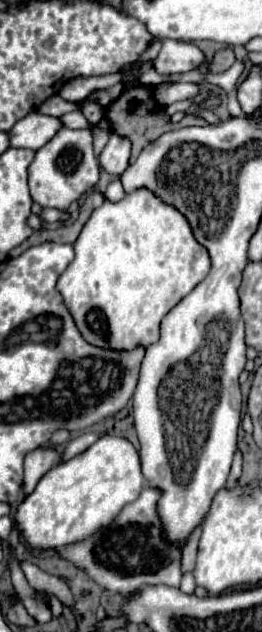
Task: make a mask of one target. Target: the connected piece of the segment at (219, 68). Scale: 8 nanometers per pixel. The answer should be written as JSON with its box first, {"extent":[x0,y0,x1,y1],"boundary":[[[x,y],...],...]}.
{"extent":[209,49,235,73],"boundary":[[[223,49],[223,51],[219,51],[219,53],[213,57],[213,61],[209,63],[209,69],[211,69],[211,73],[223,73],[223,71],[227,71],[233,63],[235,63],[233,51],[231,51],[231,49]]]}

